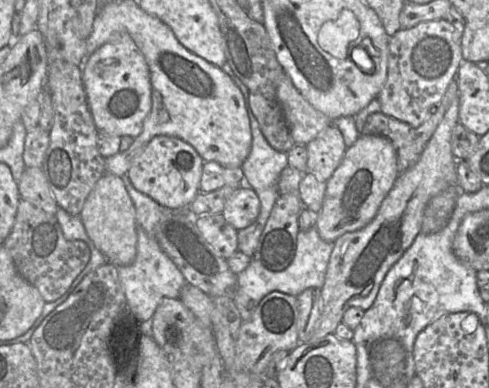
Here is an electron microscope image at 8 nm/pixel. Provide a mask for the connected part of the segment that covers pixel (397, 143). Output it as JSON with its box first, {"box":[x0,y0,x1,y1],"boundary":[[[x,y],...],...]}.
{"box":[361,112,420,174],"boundary":[[[382,112],[371,114],[361,133],[387,138],[397,152],[397,168],[399,174],[408,170],[420,157],[414,139],[414,129],[409,124],[387,116]]]}

